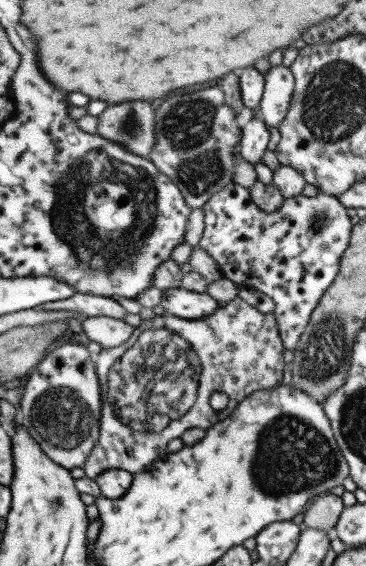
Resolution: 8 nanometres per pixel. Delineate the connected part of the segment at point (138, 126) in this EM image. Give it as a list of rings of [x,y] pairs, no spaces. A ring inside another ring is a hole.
[[[148,102],[108,104],[97,118],[95,134],[98,137],[148,159],[155,146],[154,109]]]

